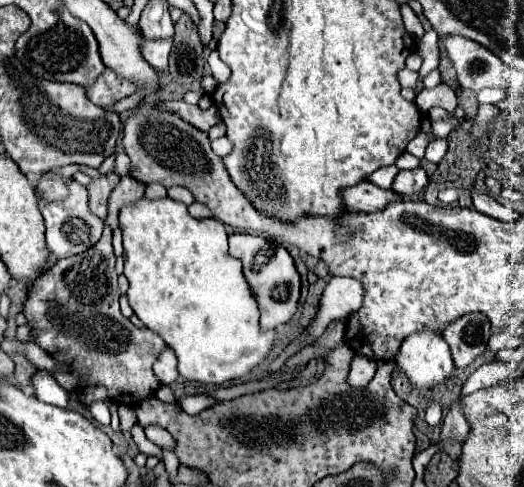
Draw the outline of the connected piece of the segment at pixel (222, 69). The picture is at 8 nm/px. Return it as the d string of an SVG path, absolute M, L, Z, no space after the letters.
M212 50L212 54L208 56L208 64L210 64L210 70L212 70L212 76L222 84L222 82L226 82L228 78L230 78L230 68L218 58L218 52L216 50Z

